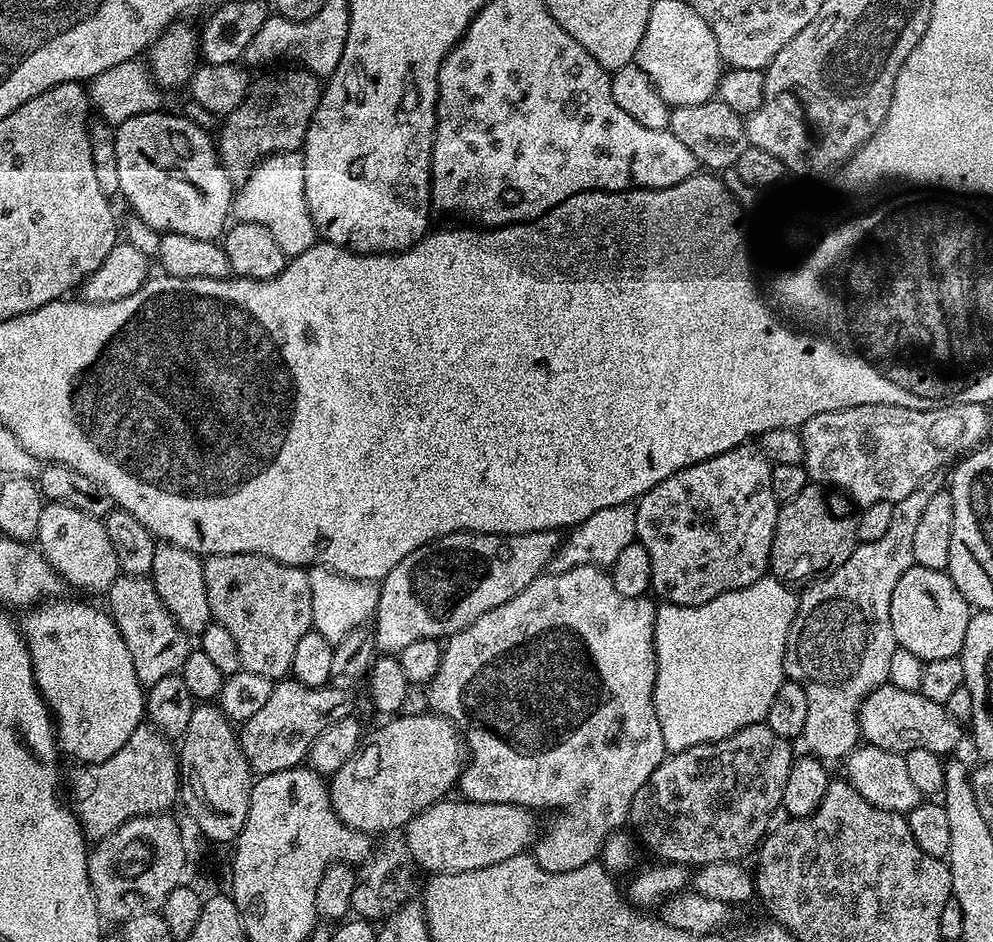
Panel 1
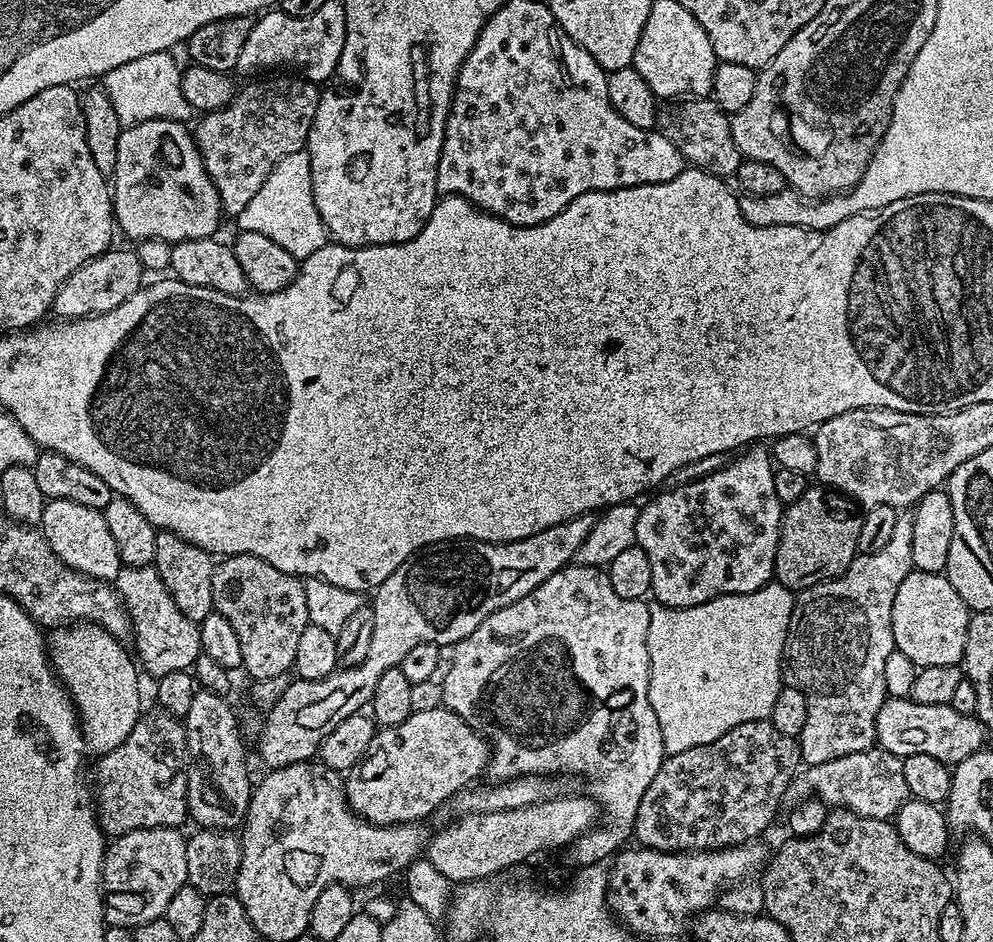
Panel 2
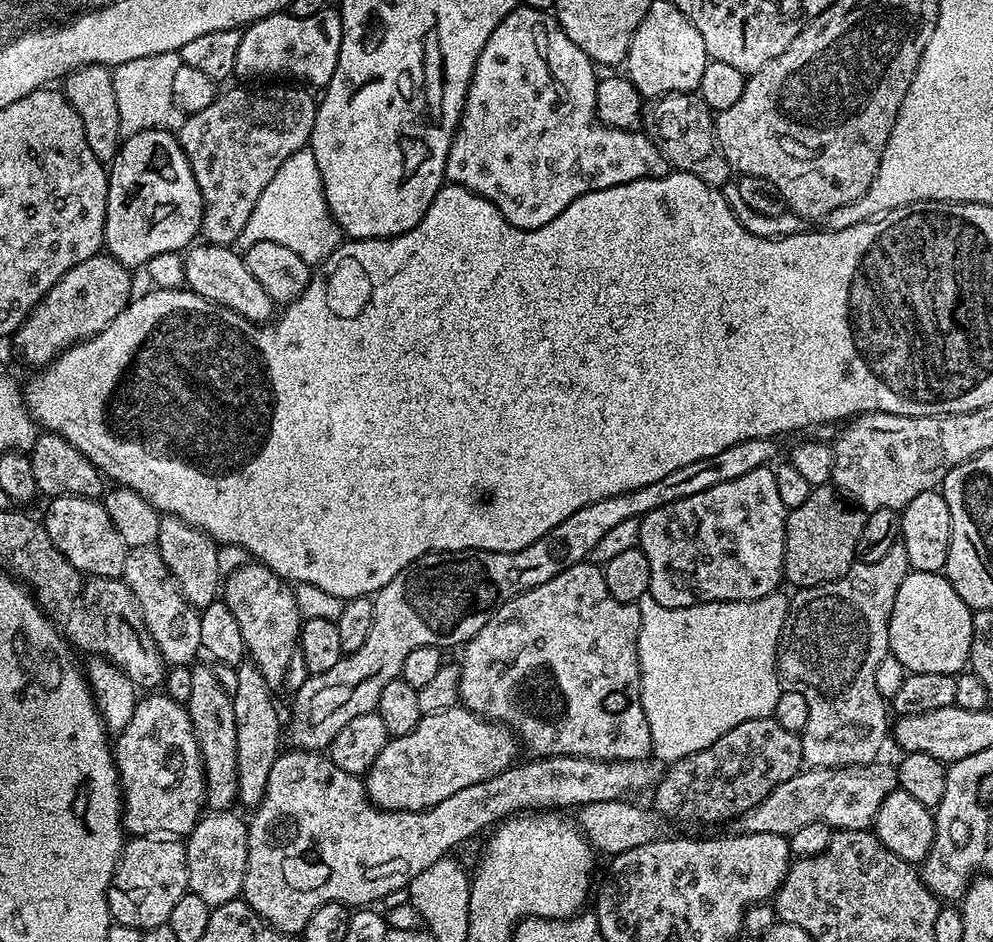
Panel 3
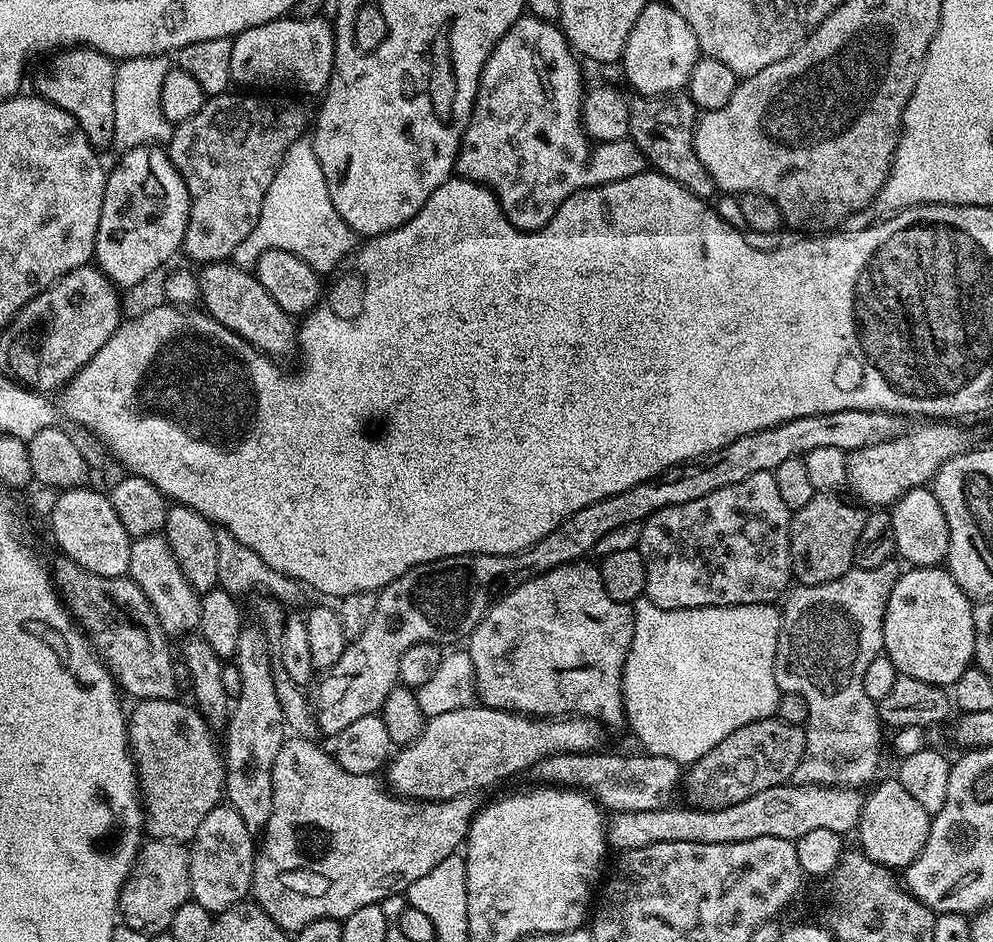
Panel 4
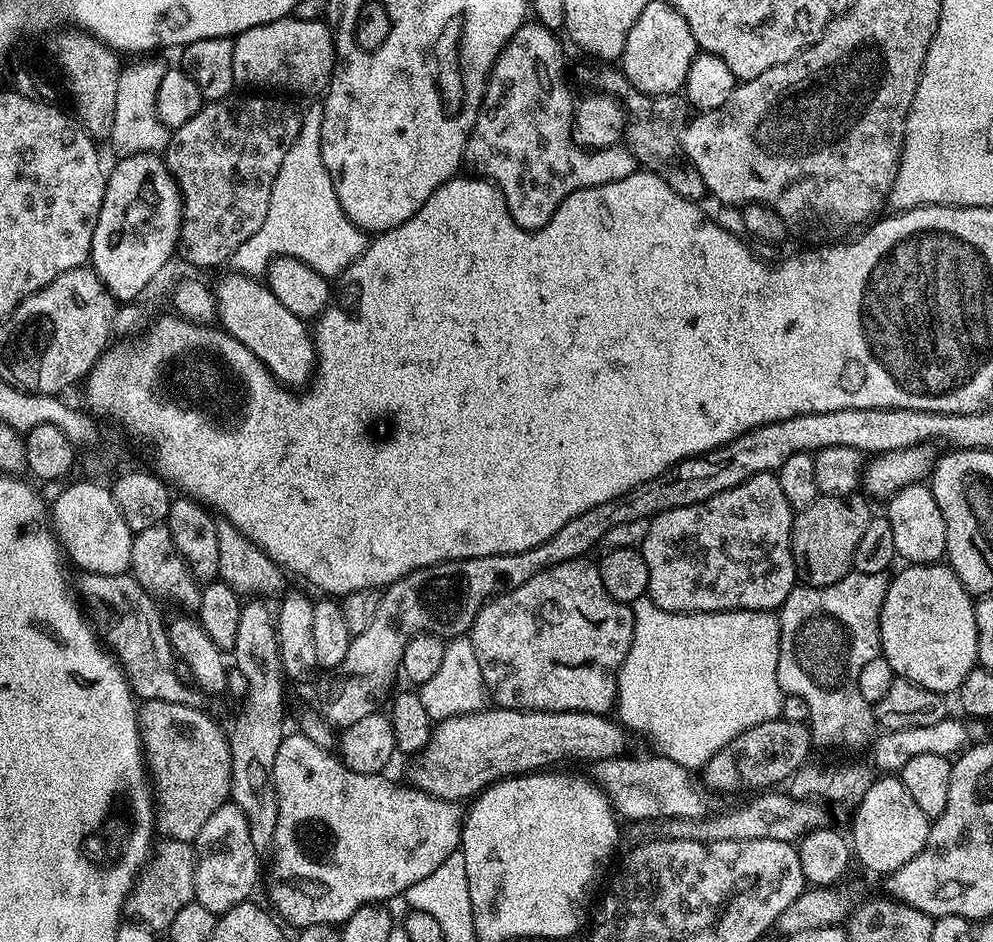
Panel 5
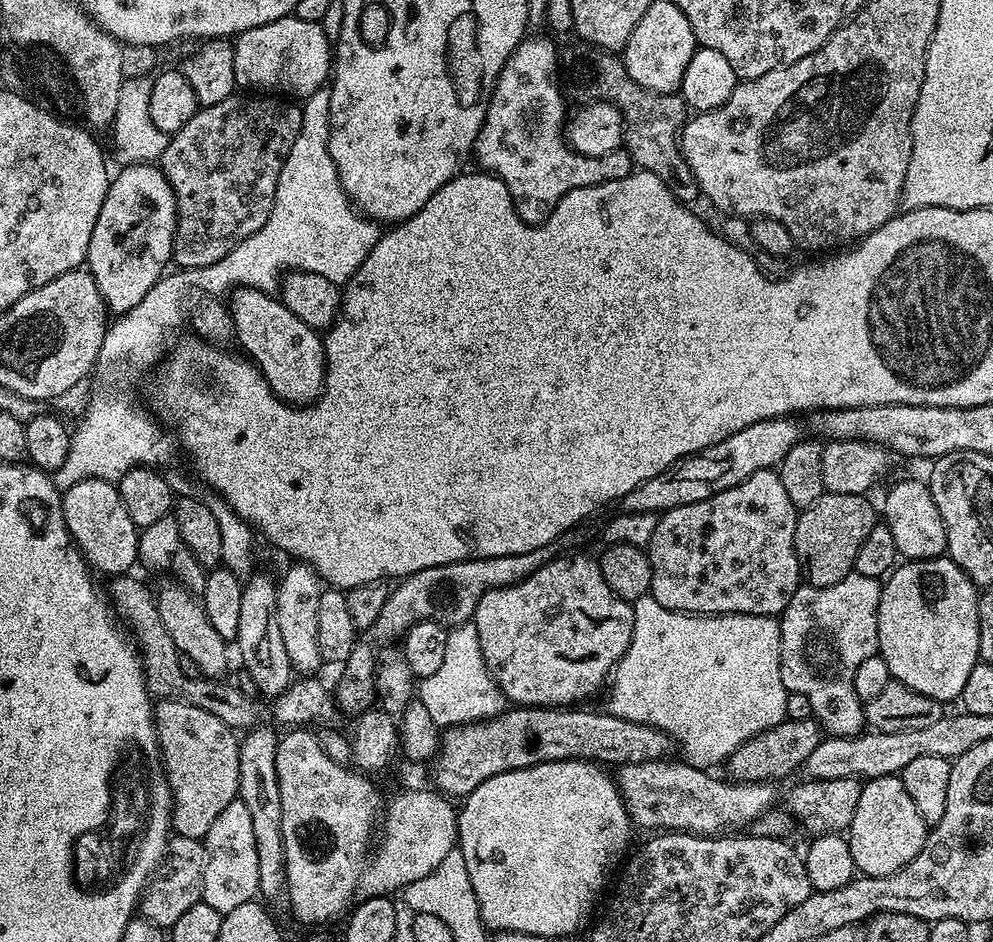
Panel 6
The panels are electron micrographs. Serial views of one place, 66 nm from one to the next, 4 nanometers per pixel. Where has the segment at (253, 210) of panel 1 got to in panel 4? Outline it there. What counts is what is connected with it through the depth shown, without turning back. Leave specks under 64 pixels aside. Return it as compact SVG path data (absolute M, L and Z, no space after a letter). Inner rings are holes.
M301 138L292 143L282 158L278 174L274 174L274 182L266 190L266 202L262 202L262 214L254 230L246 234L231 259L241 266L252 266L266 250L286 250L302 258L317 274L325 274L334 271L347 258L348 251L350 256L352 240L352 227L334 210L334 202L330 202L330 190L311 139Z

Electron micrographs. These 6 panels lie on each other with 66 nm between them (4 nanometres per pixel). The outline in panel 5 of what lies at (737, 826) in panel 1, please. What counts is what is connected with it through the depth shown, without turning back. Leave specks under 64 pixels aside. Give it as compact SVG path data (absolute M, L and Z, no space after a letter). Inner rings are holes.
M786 719L771 720L743 732L738 739L720 751L704 767L707 784L722 792L734 792L742 788L766 790L791 779L805 765L813 748L811 727L808 724Z

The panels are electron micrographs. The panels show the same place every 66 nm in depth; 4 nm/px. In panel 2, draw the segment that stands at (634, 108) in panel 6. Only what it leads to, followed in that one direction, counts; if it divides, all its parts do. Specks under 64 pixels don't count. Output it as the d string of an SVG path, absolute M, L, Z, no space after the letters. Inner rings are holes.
M684 98L673 104L676 105L669 112L659 113L659 131L668 136L670 142L674 142L674 146L691 167L721 178L735 177L742 157L732 137L729 113L720 109L711 98Z

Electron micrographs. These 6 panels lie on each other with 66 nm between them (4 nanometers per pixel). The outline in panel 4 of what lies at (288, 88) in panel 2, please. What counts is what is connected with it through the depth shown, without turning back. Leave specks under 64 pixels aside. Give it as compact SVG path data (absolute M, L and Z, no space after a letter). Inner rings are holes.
M256 94L260 96L232 95L207 97L204 105L198 110L198 114L194 114L175 125L166 140L168 157L172 159L172 164L178 170L181 178L184 179L184 185L188 191L188 225L184 231L182 252L183 255L188 255L190 259L197 260L197 265L200 266L227 261L234 254L234 250L238 250L238 245L245 240L246 234L250 234L250 230L254 230L254 226L262 214L262 202L266 202L266 190L270 190L270 182L274 182L274 174L278 174L278 166L282 162L282 158L290 150L292 143L305 135L304 112L294 101L287 100L284 96L264 96L268 94Z

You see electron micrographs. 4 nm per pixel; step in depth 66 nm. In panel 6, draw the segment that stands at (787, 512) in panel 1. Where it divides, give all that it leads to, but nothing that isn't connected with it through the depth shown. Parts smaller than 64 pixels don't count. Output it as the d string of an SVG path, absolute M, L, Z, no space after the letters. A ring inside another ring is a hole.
M825 492L808 508L803 509L796 517L796 529L794 530L794 550L798 558L800 574L805 585L813 588L825 588L834 586L848 573L853 571L858 558L858 550L862 547L862 538L870 534L870 530L878 523L878 508L868 501L864 494L838 494L837 492Z

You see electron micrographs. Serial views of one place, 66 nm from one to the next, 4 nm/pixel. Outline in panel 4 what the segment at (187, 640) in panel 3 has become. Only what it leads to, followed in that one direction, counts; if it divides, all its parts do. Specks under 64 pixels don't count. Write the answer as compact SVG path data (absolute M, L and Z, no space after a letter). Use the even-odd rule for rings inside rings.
M155 532L132 540L128 576L140 587L142 594L146 594L165 636L187 637L199 629L201 593L194 591L190 582L186 582L186 574L182 574L182 566L178 566L174 550L170 550L170 542L166 542L164 535Z

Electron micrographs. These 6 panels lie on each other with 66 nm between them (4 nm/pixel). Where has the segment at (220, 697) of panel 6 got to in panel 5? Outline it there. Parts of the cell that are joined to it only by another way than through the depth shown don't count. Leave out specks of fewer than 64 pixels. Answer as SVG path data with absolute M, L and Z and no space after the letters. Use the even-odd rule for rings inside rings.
M89 572L79 578L81 579L79 591L82 596L84 591L85 596L83 599L85 601L88 599L90 603L108 611L108 629L105 630L103 639L120 661L124 671L128 673L133 693L141 701L178 702L178 706L207 709L209 697L203 689L197 688L195 683L181 682L174 671L176 653L168 641L165 617L160 617L160 612L156 609L157 601L152 593L146 591L136 581L136 577L128 572L122 574Z

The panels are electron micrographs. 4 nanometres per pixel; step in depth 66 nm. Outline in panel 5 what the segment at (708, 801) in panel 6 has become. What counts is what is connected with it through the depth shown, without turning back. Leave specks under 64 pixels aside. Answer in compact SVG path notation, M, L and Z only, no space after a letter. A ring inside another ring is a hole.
M659 754L632 755L617 756L615 760L597 760L594 764L596 783L607 793L612 807L625 821L699 820L709 815L708 800L700 793L700 788L692 777L695 775L689 769L678 766L678 762Z

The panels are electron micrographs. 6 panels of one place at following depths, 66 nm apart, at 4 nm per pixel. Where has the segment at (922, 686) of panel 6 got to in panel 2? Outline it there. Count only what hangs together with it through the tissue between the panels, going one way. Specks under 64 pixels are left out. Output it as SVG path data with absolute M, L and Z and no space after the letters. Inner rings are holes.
M914 570L902 578L898 594L894 594L892 629L896 651L906 654L917 669L960 664L964 659L969 619L970 610L962 602L958 590L950 586L947 575Z

